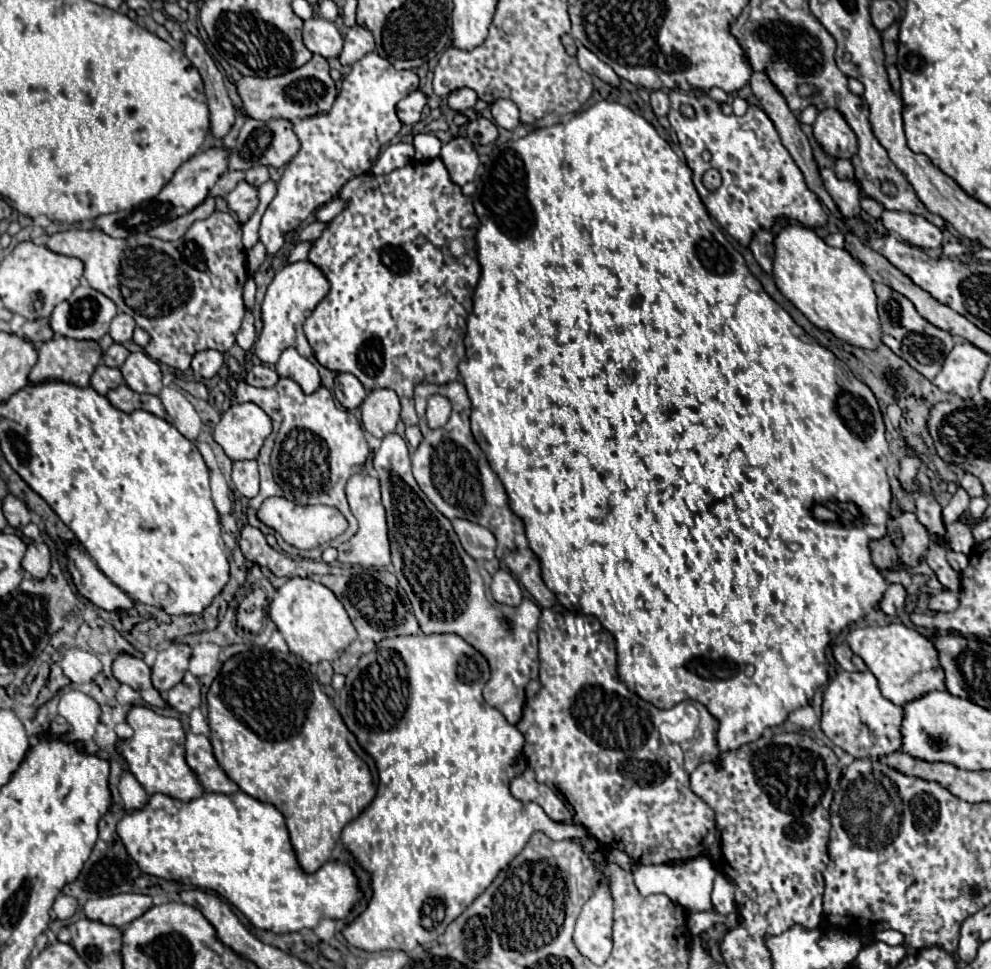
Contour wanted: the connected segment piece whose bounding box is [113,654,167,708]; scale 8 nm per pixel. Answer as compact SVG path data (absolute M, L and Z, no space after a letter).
M129 654L119 656L113 662L113 676L121 684L127 684L133 690L137 690L147 704L159 706L159 708L167 706L167 702L161 698L161 692L157 692L157 688L153 688L151 668L141 658L135 658L135 656L129 656Z

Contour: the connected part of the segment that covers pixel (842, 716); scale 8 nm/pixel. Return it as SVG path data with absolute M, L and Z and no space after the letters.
M839 672L823 694L821 728L825 736L845 752L859 758L877 758L901 748L901 706L883 698L877 678L867 672Z

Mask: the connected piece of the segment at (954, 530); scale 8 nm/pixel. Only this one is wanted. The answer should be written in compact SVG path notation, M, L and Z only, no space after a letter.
M953 522L953 524L947 526L947 534L945 534L945 548L947 550L969 554L973 546L975 546L975 540L973 540L967 524Z

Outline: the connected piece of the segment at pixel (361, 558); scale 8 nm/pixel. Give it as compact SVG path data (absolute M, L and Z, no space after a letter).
M355 474L347 482L347 500L351 506L353 516L359 522L359 530L351 540L343 542L339 546L339 562L349 562L349 564L359 564L363 568L381 568L389 566L389 538L387 538L387 520L385 520L385 508L381 504L381 490L379 490L379 480L369 476L369 474Z

